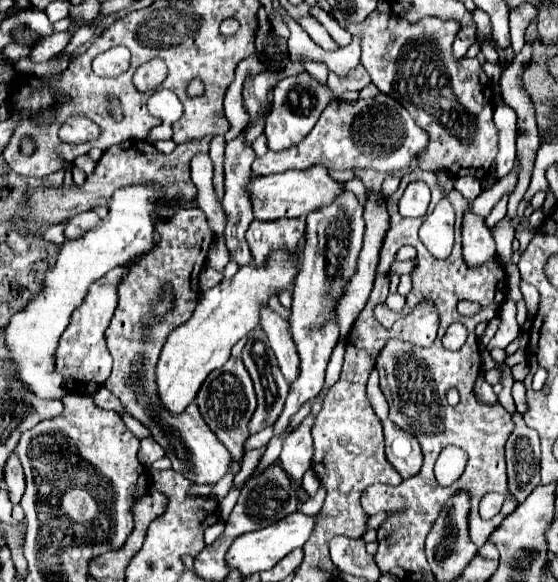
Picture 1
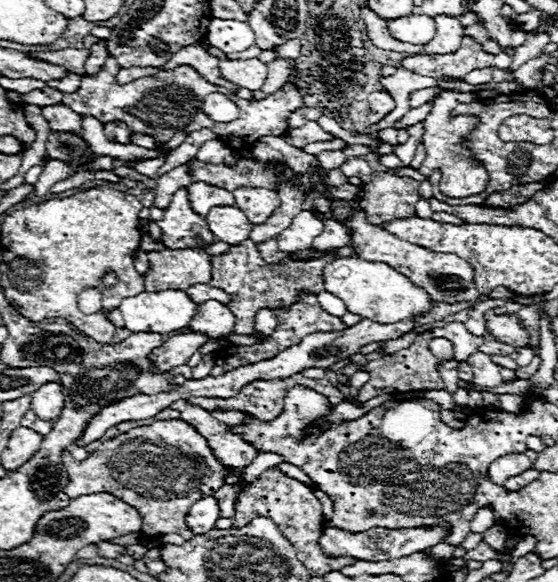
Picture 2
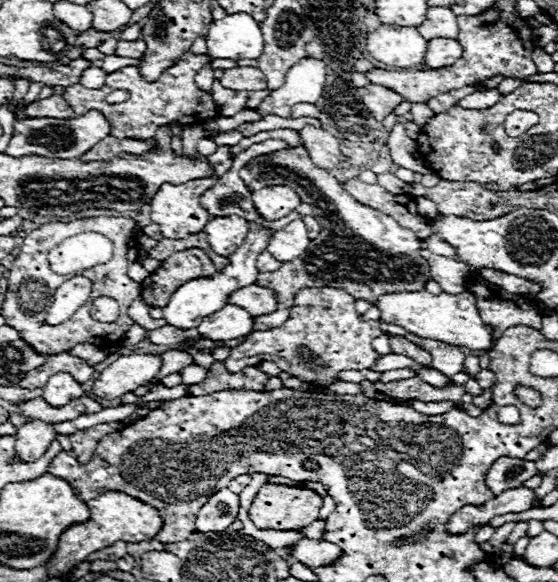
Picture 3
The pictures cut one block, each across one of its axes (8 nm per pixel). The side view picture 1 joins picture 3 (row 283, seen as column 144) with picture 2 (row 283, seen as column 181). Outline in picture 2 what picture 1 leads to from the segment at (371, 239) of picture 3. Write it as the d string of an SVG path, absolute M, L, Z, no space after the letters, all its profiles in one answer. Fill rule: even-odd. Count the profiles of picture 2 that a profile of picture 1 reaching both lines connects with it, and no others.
M332 200L332 216L350 230L350 244L356 250L354 256L364 260L382 260L390 264L394 270L402 272L410 282L424 288L434 302L448 302L448 304L468 302L480 296L474 286L474 272L470 264L466 264L466 260L462 260L460 256L434 252L430 248L422 248L418 244L400 240L396 234L390 234L388 230L370 224L366 218L366 212L352 210L352 206L344 200ZM238 244L232 246L226 254L212 256L212 280L214 288L222 288L224 292L230 292L234 300L228 304L228 308L234 312L238 320L238 328L234 328L234 334L252 334L254 332L254 316L262 308L278 308L278 306L290 306L300 290L320 294L324 292L324 278L322 278L322 268L338 260L334 254L326 254L320 258L310 258L302 260L298 256L286 256L278 264L266 264L260 258L260 252L256 250L254 244Z

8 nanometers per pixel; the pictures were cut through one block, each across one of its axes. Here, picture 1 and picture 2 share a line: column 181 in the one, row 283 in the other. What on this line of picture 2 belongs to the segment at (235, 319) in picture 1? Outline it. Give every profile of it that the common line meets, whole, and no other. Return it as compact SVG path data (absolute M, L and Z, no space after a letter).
M340 258L324 268L326 290L344 300L348 312L358 314L362 318L370 318L380 324L394 324L406 318L420 318L432 308L430 296L414 286L406 276L396 272L384 262L368 262L362 258Z

